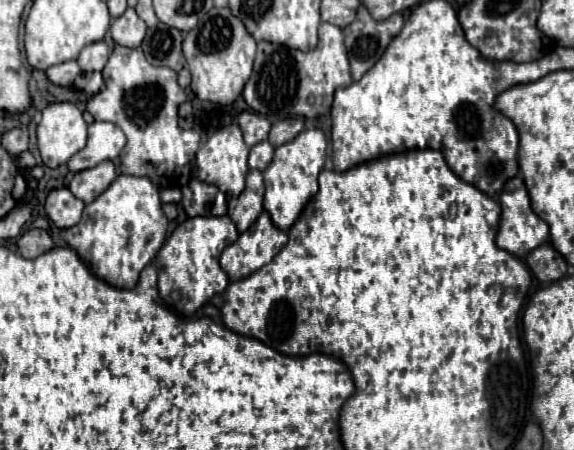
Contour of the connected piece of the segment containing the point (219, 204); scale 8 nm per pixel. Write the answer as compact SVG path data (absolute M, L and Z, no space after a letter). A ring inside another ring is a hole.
M217 188L217 193L215 193L215 199L213 199L213 203L211 203L211 211L209 211L209 215L211 216L223 216L228 212L227 209L227 197L226 194L221 192Z

